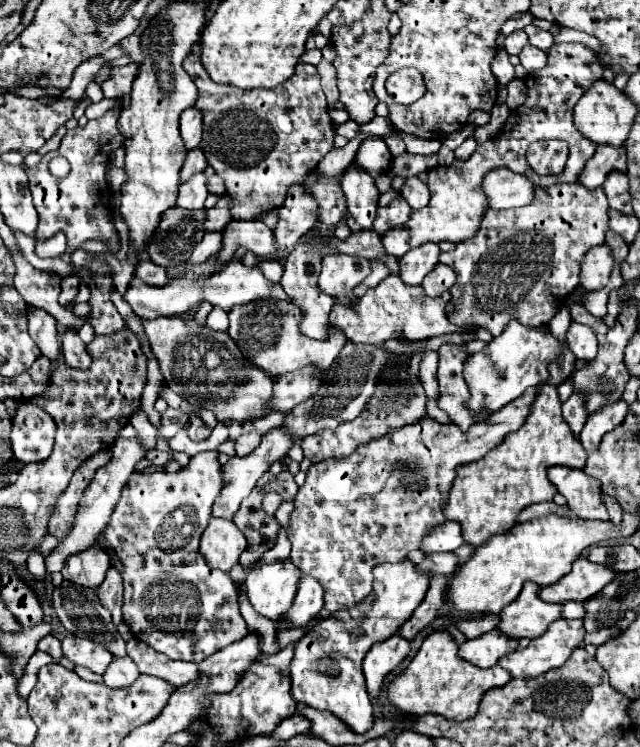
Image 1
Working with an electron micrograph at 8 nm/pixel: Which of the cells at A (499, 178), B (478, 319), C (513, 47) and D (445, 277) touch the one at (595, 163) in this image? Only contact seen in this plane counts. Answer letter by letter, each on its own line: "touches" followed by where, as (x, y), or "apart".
A: apart
B: touches (588, 188)
C: apart
D: apart

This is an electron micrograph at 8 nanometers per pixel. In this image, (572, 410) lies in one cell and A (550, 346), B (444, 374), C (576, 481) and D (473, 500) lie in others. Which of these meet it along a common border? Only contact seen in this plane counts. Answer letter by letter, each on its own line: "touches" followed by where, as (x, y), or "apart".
A: apart
B: apart
C: apart
D: touches (568, 423)

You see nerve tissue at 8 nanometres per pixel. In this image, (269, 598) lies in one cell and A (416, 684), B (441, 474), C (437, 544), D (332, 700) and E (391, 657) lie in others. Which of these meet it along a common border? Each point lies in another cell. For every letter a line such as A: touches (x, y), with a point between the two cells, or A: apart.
A: apart
B: touches (295, 565)
C: apart
D: apart
E: apart

